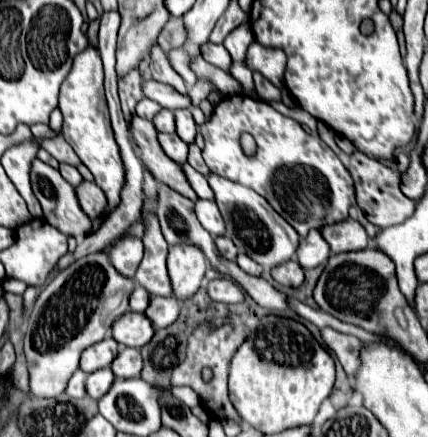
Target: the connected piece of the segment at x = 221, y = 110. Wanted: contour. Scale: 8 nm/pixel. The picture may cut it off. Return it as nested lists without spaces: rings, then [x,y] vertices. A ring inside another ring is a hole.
[[[247,95],[225,97],[215,105],[211,121],[201,125],[201,133],[205,137],[203,159],[207,167],[263,195],[301,237],[325,225],[327,215],[333,211],[331,195],[341,195],[341,213],[337,221],[349,217],[355,187],[345,165],[317,133],[307,133],[295,119],[281,115],[269,103],[255,101]],[[243,131],[251,133],[257,141],[255,157],[247,157],[239,145]]]

